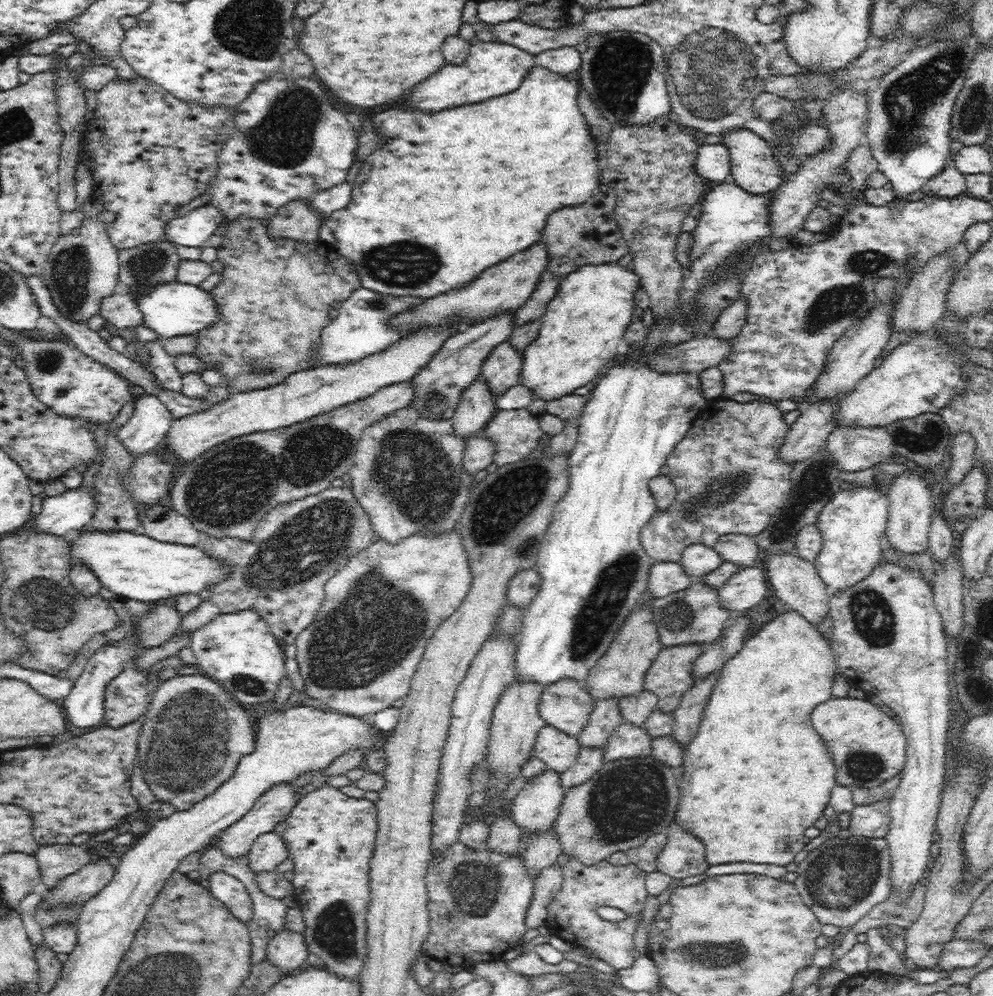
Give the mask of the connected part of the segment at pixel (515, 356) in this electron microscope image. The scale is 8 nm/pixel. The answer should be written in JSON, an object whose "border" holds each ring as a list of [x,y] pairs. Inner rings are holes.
{"border":[[[508,340],[497,344],[490,352],[490,356],[482,364],[480,377],[486,379],[489,390],[496,398],[512,386],[519,384],[522,365],[523,356]]]}

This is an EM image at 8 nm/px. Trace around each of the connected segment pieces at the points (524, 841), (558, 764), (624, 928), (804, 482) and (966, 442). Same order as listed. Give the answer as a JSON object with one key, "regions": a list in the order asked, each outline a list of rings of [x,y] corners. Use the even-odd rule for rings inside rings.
{"regions":[[[[554,824],[542,832],[524,832],[520,838],[518,857],[522,857],[528,875],[536,878],[542,870],[550,868],[562,854],[562,845]]],[[[545,725],[536,736],[531,756],[543,760],[548,768],[561,773],[576,762],[580,749],[577,738],[554,726]]],[[[569,857],[561,868],[562,886],[548,905],[546,927],[551,933],[566,940],[572,946],[585,947],[617,971],[630,968],[637,957],[633,933],[636,932],[636,916],[644,909],[649,895],[645,887],[646,872],[634,863],[612,866],[607,859],[593,866],[585,866],[576,857]],[[613,906],[623,910],[627,918],[619,922],[602,919],[596,909]]],[[[826,446],[812,454],[812,456],[806,457],[806,460],[801,460],[794,464],[793,470],[790,472],[790,479],[792,479],[790,496],[786,498],[784,506],[780,506],[770,516],[768,526],[760,534],[753,536],[760,550],[795,554],[794,540],[797,532],[800,532],[808,524],[816,524],[821,508],[824,508],[826,503],[832,500],[832,496],[838,490],[852,488],[851,482],[844,481],[840,478],[842,471],[836,465],[836,461],[832,459],[832,455],[830,455],[830,451],[826,449]]],[[[960,432],[952,436],[949,452],[951,467],[947,472],[950,487],[960,484],[962,478],[971,470],[974,464],[976,441],[969,432]]]]}

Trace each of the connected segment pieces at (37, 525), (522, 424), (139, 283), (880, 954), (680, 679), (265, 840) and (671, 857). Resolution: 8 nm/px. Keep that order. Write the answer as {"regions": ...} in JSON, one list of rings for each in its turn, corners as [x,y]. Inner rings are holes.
{"regions":[[[[85,487],[67,489],[64,493],[54,496],[46,497],[43,500],[41,506],[41,512],[37,514],[36,518],[32,520],[33,530],[41,530],[48,534],[55,534],[56,536],[62,536],[68,530],[80,530],[84,528],[96,512],[97,495],[94,499],[94,495],[88,491]]],[[[526,408],[500,410],[482,430],[482,435],[495,444],[493,462],[498,467],[534,454],[542,434],[538,416]]],[[[169,241],[120,250],[118,283],[125,284],[130,289],[128,295],[137,302],[137,298],[153,286],[176,281],[181,260],[178,248]]],[[[878,927],[866,932],[866,943],[869,944],[870,954],[867,962],[871,972],[882,971],[884,974],[908,974],[914,966],[904,960],[901,954],[884,941]]],[[[700,643],[661,648],[644,677],[644,689],[656,694],[660,711],[673,712],[682,695],[692,688],[693,665],[705,650]]],[[[274,831],[258,836],[247,853],[250,869],[255,875],[274,871],[286,858],[288,847],[281,834]]],[[[675,820],[666,834],[666,846],[657,860],[657,871],[678,879],[698,876],[708,872],[710,864],[705,857],[705,844]]]]}

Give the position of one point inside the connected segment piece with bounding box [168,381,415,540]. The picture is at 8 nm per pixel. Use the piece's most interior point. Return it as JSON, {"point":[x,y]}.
{"point":[225,492]}

